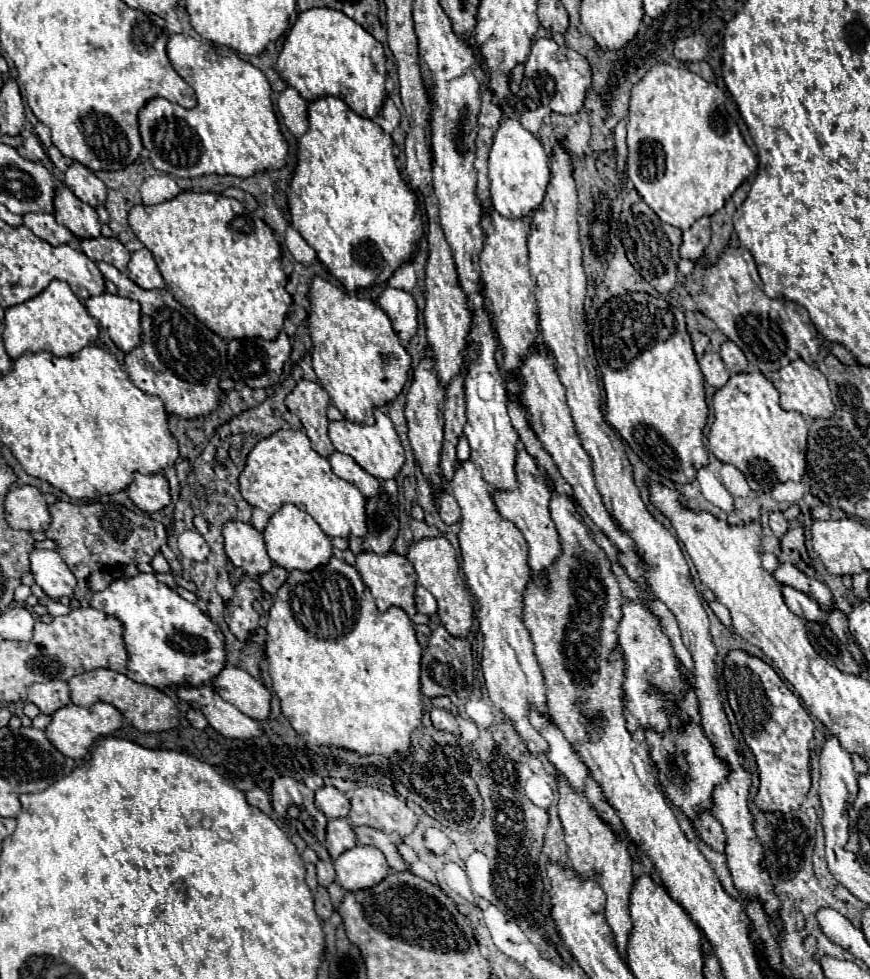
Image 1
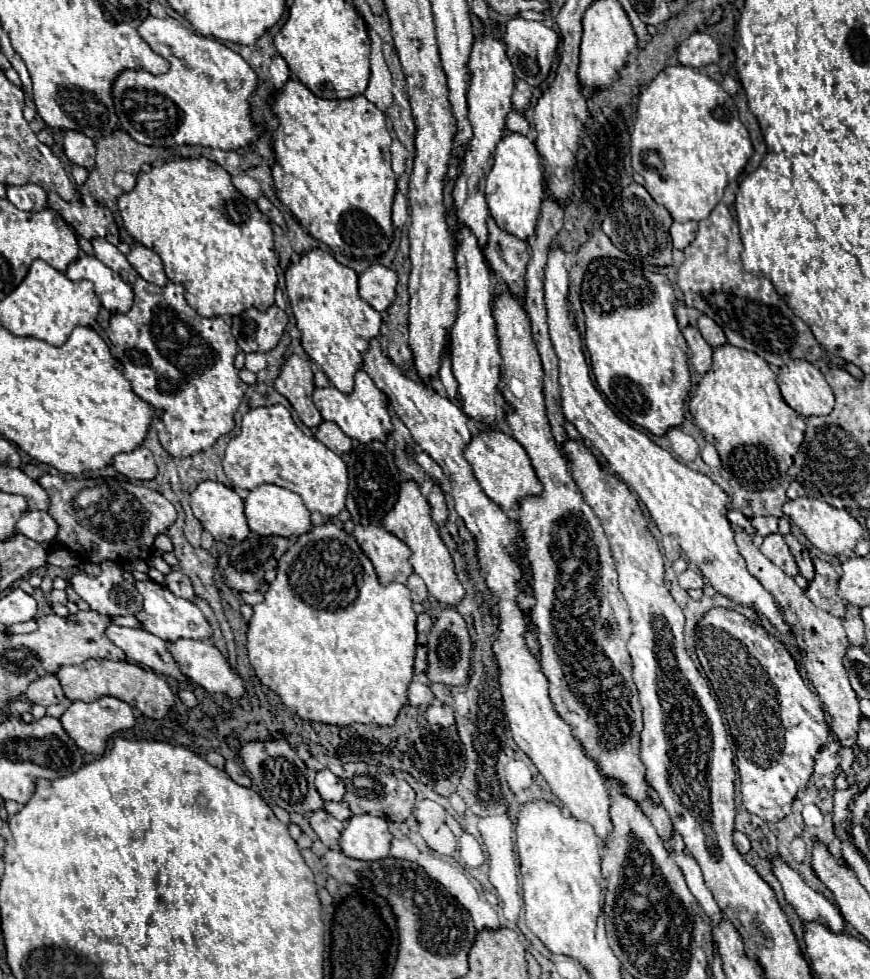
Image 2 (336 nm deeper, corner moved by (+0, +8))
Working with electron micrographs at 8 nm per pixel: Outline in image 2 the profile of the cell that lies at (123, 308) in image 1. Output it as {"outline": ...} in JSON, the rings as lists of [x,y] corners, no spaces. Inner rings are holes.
{"outline":[[[80,256],[76,262],[68,266],[66,276],[70,280],[90,280],[96,286],[94,292],[100,298],[102,306],[110,312],[126,314],[134,304],[132,288],[98,258]]]}

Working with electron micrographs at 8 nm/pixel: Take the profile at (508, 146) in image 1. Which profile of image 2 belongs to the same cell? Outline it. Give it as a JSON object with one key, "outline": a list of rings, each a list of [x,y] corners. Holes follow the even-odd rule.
{"outline":[[[516,132],[504,136],[496,146],[494,166],[486,176],[486,202],[492,218],[502,230],[518,236],[520,240],[528,240],[536,230],[542,198],[544,182],[540,170],[540,154],[534,142]]]}

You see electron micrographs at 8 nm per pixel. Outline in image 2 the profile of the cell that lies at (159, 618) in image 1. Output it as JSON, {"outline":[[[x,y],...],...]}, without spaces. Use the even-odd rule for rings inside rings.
{"outline":[[[148,580],[136,582],[138,592],[144,598],[144,606],[142,610],[136,614],[136,620],[142,624],[144,630],[148,630],[150,634],[166,640],[166,642],[176,642],[178,638],[188,638],[188,640],[208,640],[212,636],[212,628],[208,624],[208,620],[204,618],[204,614],[196,608],[196,604],[192,604],[190,600],[178,598],[174,596],[166,586]]]}

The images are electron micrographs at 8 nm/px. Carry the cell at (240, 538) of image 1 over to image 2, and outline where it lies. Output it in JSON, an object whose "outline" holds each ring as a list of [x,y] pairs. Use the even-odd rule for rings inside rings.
{"outline":[[[206,480],[190,494],[190,506],[192,506],[194,516],[200,520],[204,530],[208,530],[214,536],[214,540],[224,542],[226,546],[232,548],[248,538],[250,530],[248,530],[246,516],[244,516],[244,500],[232,488],[226,488],[220,482]]]}

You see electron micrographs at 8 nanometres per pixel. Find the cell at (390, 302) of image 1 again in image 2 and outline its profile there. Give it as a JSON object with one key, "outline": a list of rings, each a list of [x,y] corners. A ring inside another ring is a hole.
{"outline":[[[374,264],[358,276],[358,294],[374,310],[386,312],[396,298],[396,272],[382,264]]]}

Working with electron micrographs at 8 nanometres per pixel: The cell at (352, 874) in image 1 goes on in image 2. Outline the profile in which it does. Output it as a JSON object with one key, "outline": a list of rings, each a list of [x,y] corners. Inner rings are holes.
{"outline":[[[352,816],[340,838],[340,850],[354,860],[382,860],[390,856],[388,822],[378,816]]]}

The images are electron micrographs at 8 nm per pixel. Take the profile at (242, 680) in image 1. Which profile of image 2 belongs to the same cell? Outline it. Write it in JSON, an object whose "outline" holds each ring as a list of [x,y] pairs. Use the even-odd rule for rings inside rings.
{"outline":[[[176,640],[170,644],[172,656],[178,660],[182,672],[196,684],[200,684],[210,694],[226,694],[230,698],[242,698],[246,694],[244,682],[238,672],[228,664],[222,652],[208,640]]]}

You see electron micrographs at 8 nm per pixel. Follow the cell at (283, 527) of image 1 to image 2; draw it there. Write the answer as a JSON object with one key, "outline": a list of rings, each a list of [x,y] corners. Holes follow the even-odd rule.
{"outline":[[[262,484],[256,490],[252,490],[244,502],[244,508],[246,508],[244,514],[248,518],[250,530],[260,534],[260,536],[298,538],[298,536],[302,536],[314,528],[312,520],[310,520],[310,512],[304,506],[302,498],[296,492],[290,492],[290,490],[274,486],[274,484]]]}

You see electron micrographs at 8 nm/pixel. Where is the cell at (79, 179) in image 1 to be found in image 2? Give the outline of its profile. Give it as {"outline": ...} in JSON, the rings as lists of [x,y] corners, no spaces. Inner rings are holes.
{"outline":[[[74,130],[64,132],[64,154],[72,164],[82,166],[86,170],[92,170],[96,166],[94,140],[84,136],[82,132],[74,132]]]}

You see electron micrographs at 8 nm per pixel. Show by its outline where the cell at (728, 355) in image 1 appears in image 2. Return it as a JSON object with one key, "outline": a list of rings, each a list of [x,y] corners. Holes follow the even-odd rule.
{"outline":[[[700,316],[700,320],[698,320],[698,328],[700,328],[704,340],[706,340],[712,348],[718,348],[718,346],[728,344],[726,334],[722,332],[722,328],[720,328],[712,318],[708,318],[708,316]]]}

